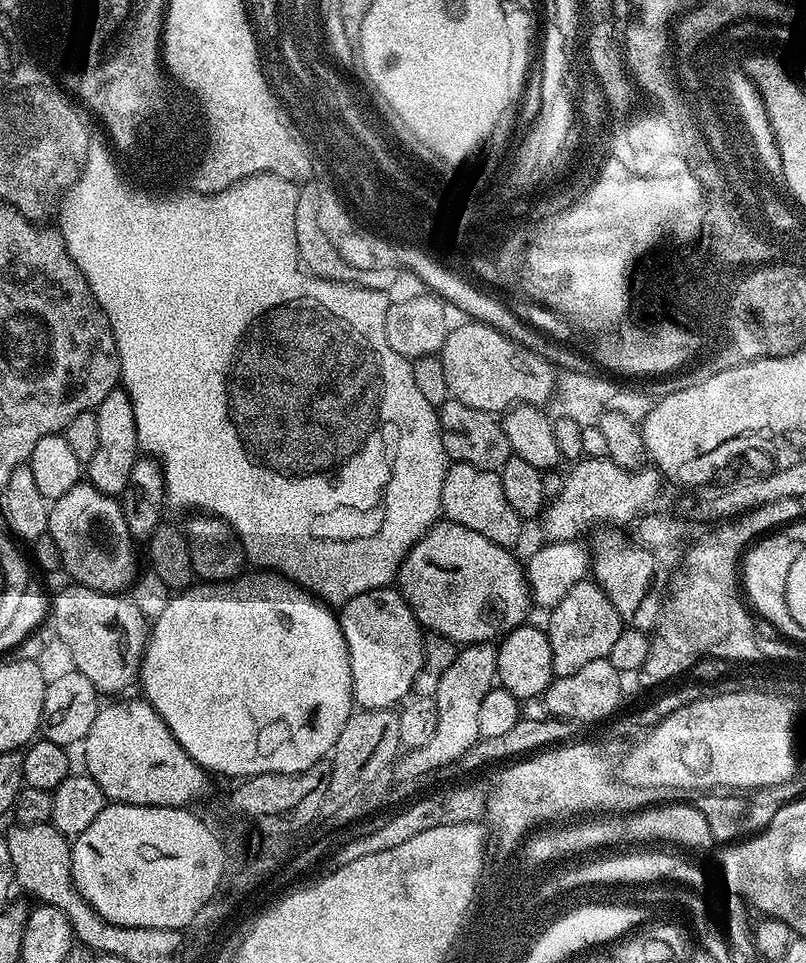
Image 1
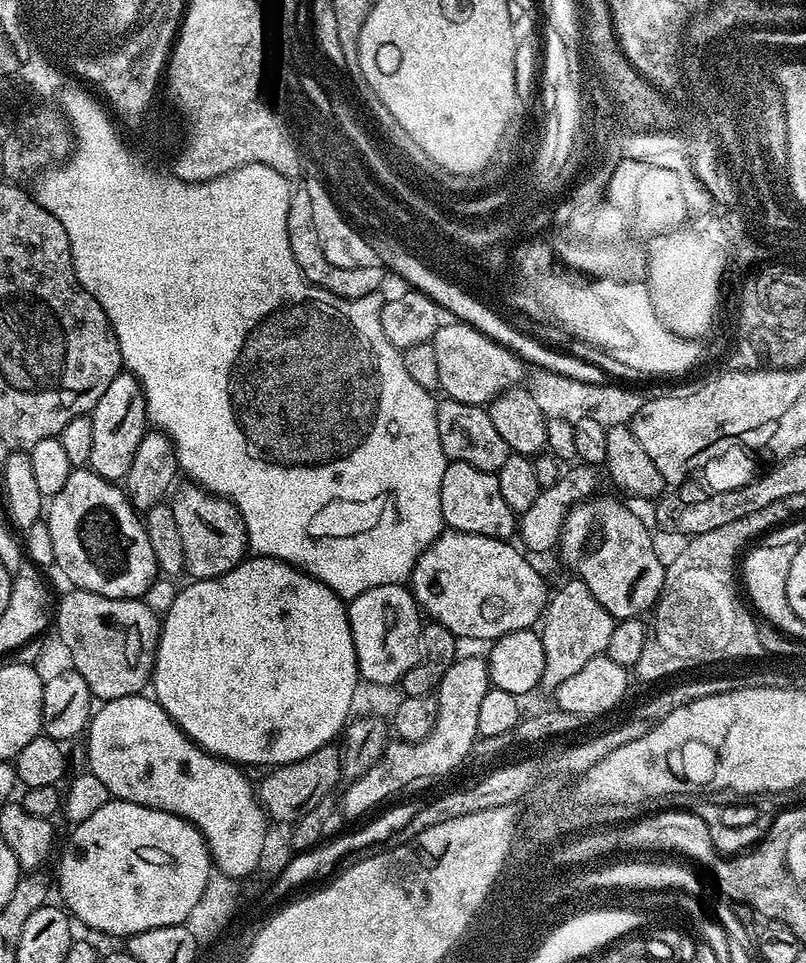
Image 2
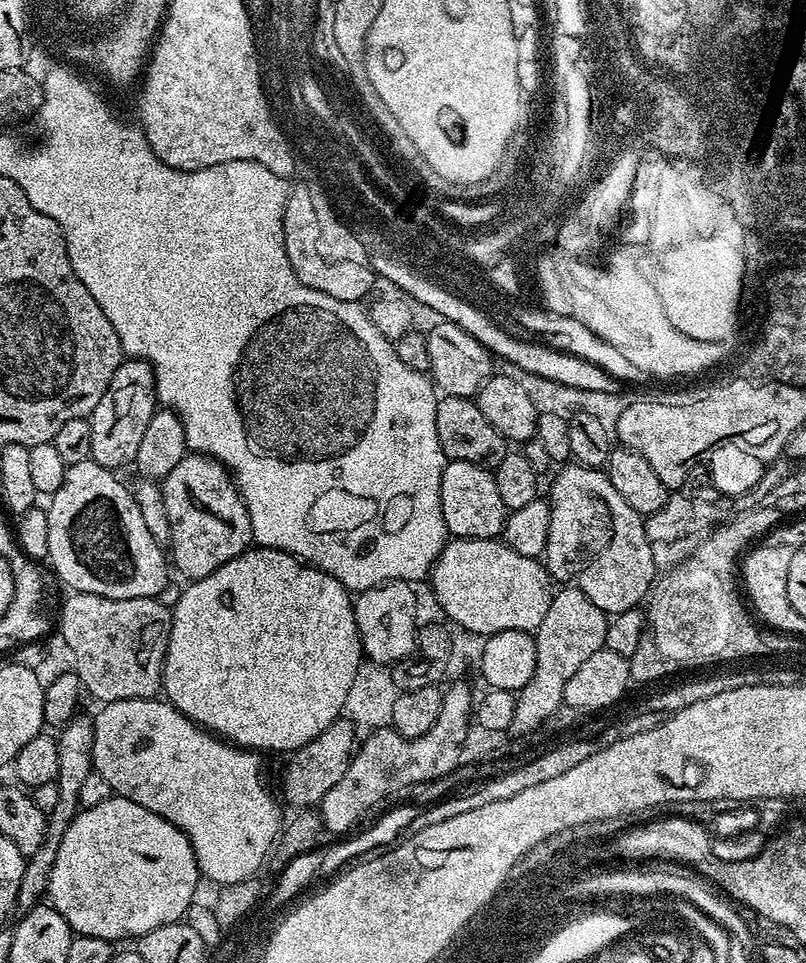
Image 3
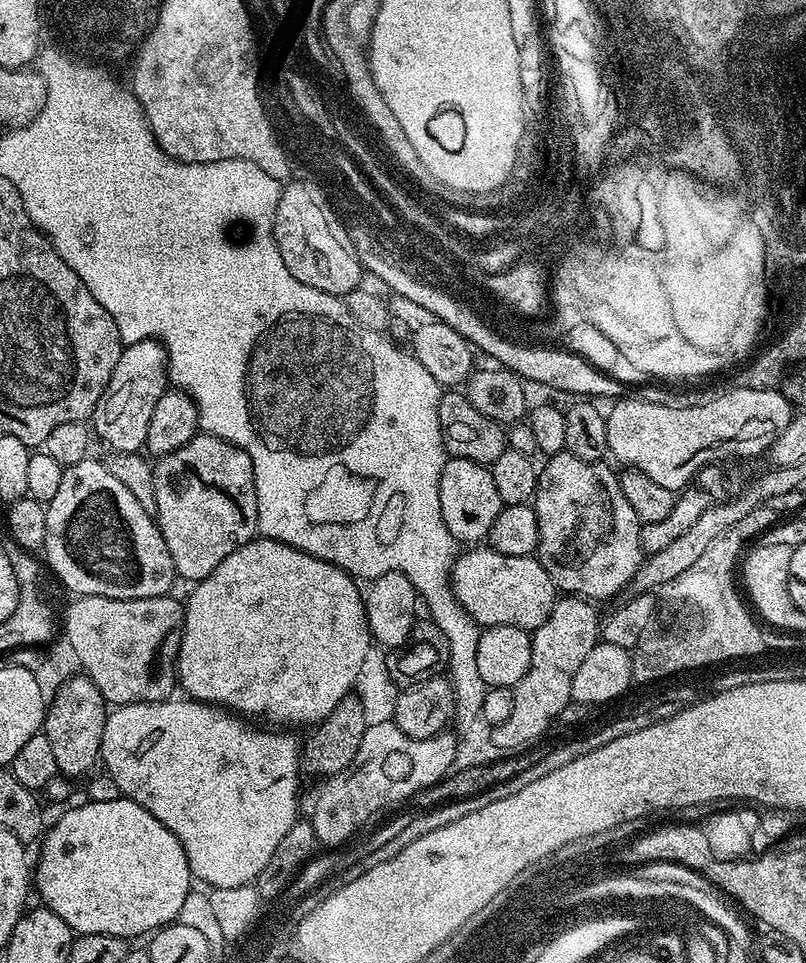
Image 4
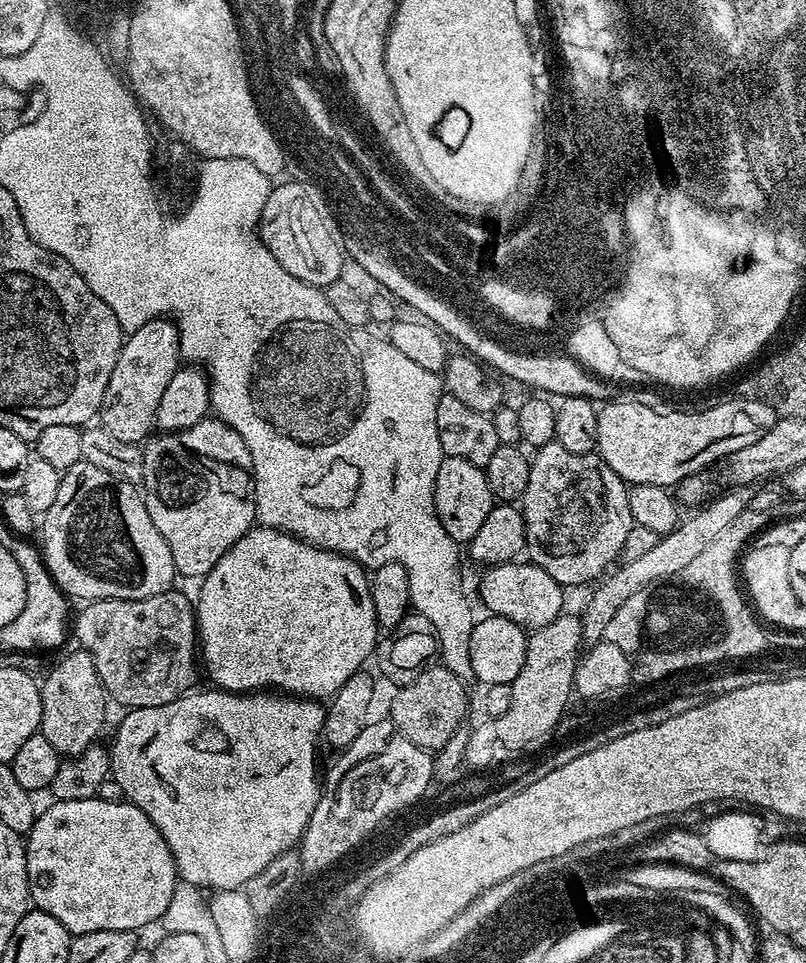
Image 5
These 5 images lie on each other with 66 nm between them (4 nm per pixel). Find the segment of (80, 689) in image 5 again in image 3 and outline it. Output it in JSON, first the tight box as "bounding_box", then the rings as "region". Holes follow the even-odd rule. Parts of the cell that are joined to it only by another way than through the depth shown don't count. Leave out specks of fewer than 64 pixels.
{"bounding_box":[16,714,94,913],"region":[[[80,714],[59,729],[56,736],[58,742],[58,778],[56,782],[60,786],[60,805],[53,812],[47,813],[48,829],[44,835],[42,846],[38,846],[38,850],[34,850],[34,854],[24,861],[22,886],[18,886],[18,898],[16,899],[16,908],[21,913],[30,911],[48,895],[50,870],[54,870],[54,858],[58,858],[58,845],[62,842],[62,834],[66,834],[66,826],[70,826],[70,822],[78,811],[78,797],[82,782],[86,782],[86,778],[90,778],[90,774],[94,771],[92,766],[94,730],[92,726],[93,721],[89,717],[87,720]]]}

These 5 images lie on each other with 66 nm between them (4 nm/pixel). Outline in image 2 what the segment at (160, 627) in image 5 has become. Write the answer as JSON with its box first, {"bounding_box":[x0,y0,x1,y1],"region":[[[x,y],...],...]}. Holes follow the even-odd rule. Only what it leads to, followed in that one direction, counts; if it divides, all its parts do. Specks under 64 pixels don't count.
{"bounding_box":[54,590,162,702],"region":[[[68,590],[64,597],[60,600],[60,605],[55,605],[54,608],[54,632],[60,636],[62,642],[66,644],[67,649],[71,651],[73,658],[73,669],[77,676],[84,679],[88,689],[92,692],[93,697],[97,701],[103,702],[105,700],[113,700],[114,698],[126,698],[127,696],[139,696],[149,687],[152,679],[152,667],[156,661],[156,651],[158,650],[158,642],[160,641],[160,626],[162,623],[161,617],[156,616],[156,612],[148,604],[143,604],[143,599],[137,598],[135,600],[111,600],[102,594],[94,594],[93,592],[82,592],[79,590]]]}

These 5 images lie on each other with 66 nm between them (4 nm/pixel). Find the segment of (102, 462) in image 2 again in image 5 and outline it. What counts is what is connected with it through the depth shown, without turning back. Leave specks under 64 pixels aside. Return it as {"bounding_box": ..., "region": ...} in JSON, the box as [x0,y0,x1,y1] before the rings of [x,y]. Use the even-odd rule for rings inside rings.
{"bounding_box":[98,319,181,444],"region":[[[171,319],[148,320],[146,326],[131,333],[125,339],[122,350],[118,354],[118,362],[114,362],[114,374],[110,374],[110,382],[106,386],[104,401],[98,413],[98,420],[102,427],[122,442],[140,444],[147,441],[156,422],[158,402],[162,402],[162,393],[165,392],[166,386],[170,386],[170,378],[174,378],[176,369],[181,367],[181,364],[180,331],[176,329]]]}

